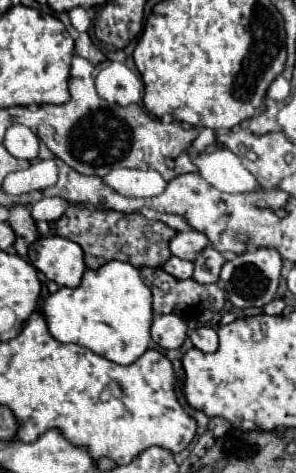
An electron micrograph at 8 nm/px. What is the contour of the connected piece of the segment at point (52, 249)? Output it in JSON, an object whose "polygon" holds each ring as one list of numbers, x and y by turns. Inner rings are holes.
{"polygon":[[60,235,40,237,30,245,32,265,60,287,78,287,86,271,78,243]]}

